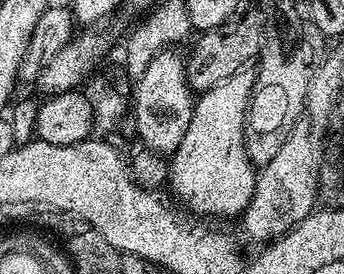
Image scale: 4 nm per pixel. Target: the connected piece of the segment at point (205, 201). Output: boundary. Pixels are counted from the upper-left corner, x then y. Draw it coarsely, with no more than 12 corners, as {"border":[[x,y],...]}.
{"border":[[255,72],[199,94],[171,196],[205,218],[239,218],[257,170],[244,117]]}

